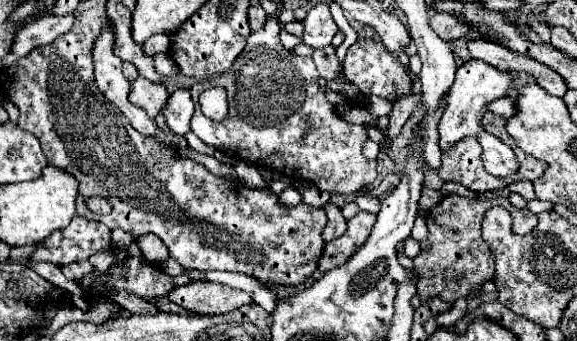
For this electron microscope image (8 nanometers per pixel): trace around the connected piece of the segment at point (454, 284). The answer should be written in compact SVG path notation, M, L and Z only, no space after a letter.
M459 194L445 196L435 208L427 212L427 228L429 228L429 250L421 250L419 256L413 258L415 270L421 274L417 282L417 296L421 304L427 304L431 298L441 298L447 304L455 304L457 298L467 298L473 294L483 282L493 280L493 254L481 242L481 216L491 206L505 206L513 216L513 228L519 234L527 234L535 228L537 216L527 208L515 208L509 198L495 198L495 200L479 200L479 198L465 198Z

